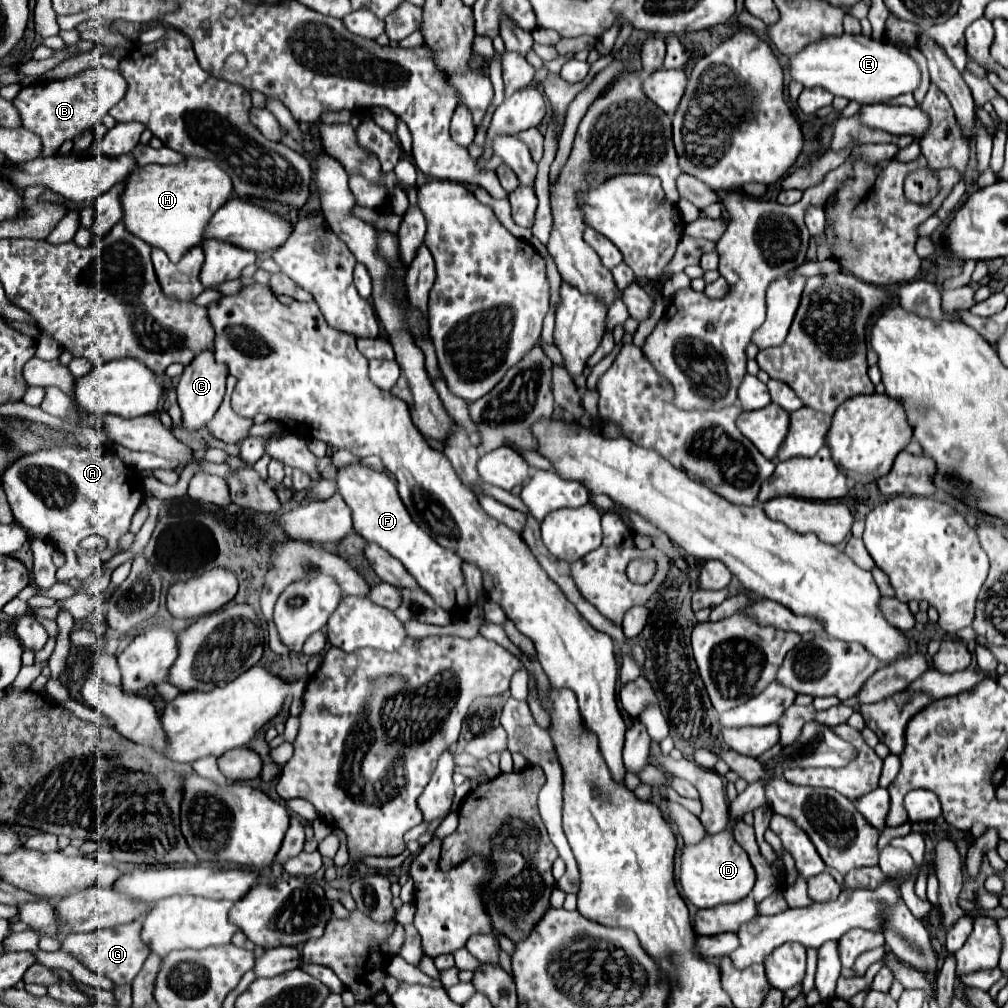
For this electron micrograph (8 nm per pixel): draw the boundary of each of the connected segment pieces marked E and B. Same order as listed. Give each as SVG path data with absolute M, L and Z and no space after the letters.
M863 34L827 36L811 42L789 60L789 76L805 88L819 86L835 96L857 100L861 104L879 104L887 98L913 92L921 80L919 66L911 56L895 50L885 40L873 40Z
M95 66L83 70L71 78L63 80L41 80L31 86L23 86L13 106L17 108L23 128L35 132L43 140L41 156L55 156L63 142L75 140L75 136L85 130L93 130L103 114L109 112L115 102L123 98L127 92L127 82L117 70L107 70L103 66Z

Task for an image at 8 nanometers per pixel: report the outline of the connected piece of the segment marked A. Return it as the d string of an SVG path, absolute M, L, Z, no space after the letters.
M87 448L41 450L39 454L23 456L3 472L3 488L7 492L15 522L35 536L47 536L47 540L57 546L59 552L83 552L79 542L91 534L99 534L109 540L109 548L99 554L103 562L111 560L119 552L119 540L123 534L127 534L131 518L143 502L143 480L133 468L125 466L111 452L103 454Z

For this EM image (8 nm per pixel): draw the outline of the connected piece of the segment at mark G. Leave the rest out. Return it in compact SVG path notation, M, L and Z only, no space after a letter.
M135 920L131 924L115 926L115 928L87 932L87 934L69 934L63 940L61 950L75 956L91 972L97 972L97 974L109 978L113 984L133 982L133 978L139 974L143 962L147 960L147 956L151 952L147 948L147 944L141 940L141 922L139 920Z

